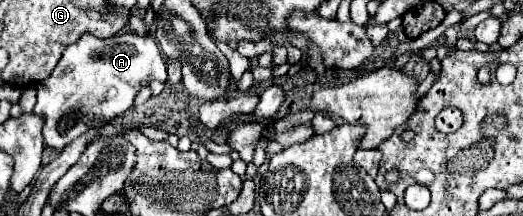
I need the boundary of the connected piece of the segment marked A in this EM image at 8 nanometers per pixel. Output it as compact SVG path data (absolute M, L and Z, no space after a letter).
M83 34L79 42L65 48L51 76L37 84L35 114L45 116L45 146L59 152L87 130L89 120L121 116L133 106L135 94L153 80L167 80L167 64L151 36L115 34L99 40Z

